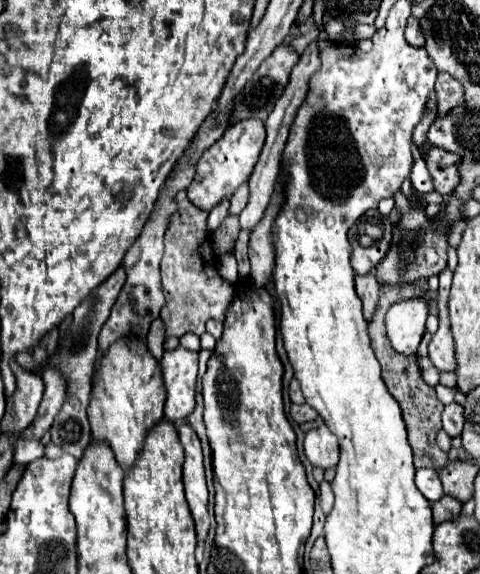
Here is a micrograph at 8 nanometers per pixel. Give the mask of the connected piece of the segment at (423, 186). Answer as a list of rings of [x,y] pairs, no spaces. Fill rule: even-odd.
[[[412,143],[412,155],[414,155],[414,167],[412,167],[412,187],[418,191],[418,193],[430,193],[434,191],[434,185],[432,185],[432,177],[426,169],[426,163],[422,161],[420,153],[416,151],[416,145]]]

